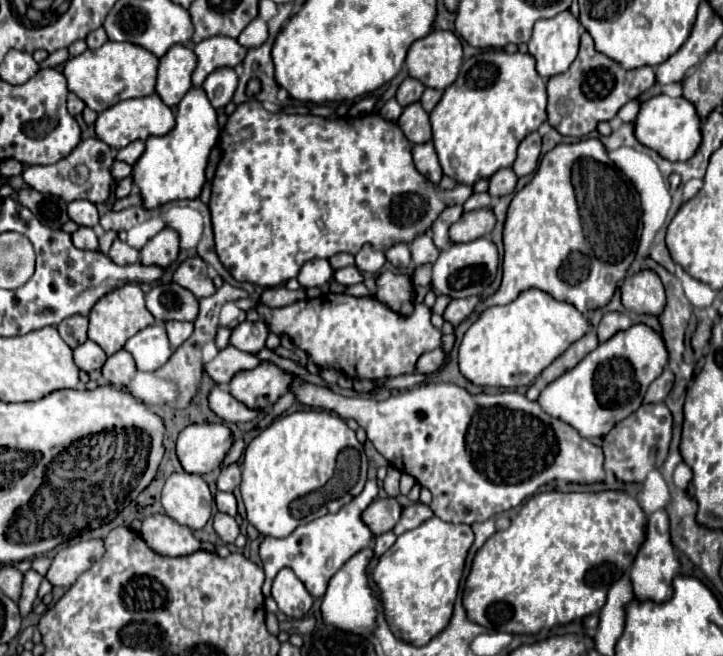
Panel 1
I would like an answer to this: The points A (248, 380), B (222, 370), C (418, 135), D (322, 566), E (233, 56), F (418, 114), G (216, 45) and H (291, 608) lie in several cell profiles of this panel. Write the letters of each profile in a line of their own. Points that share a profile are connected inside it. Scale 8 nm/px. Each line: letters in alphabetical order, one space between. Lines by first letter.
A
B
C F
D
E G
H

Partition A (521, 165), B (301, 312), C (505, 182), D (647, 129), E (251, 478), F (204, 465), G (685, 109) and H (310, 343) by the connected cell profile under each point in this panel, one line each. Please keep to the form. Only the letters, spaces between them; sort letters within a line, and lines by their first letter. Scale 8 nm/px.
A
B H
C
D G
E
F

